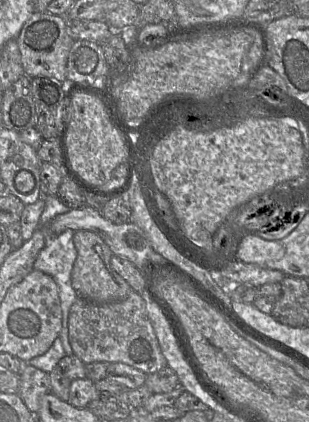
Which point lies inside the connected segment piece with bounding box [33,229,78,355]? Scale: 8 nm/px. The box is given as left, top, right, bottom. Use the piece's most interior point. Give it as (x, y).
(57, 257)

